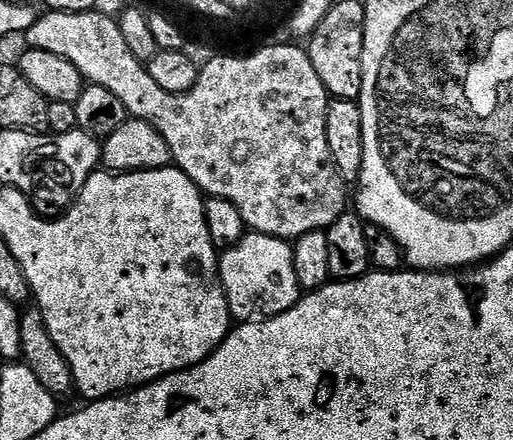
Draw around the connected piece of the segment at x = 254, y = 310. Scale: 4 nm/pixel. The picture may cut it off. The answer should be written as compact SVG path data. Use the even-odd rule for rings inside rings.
M249 231L231 248L223 249L219 257L220 281L228 299L228 309L232 311L232 319L236 322L259 322L281 316L286 310L296 305L302 295L298 282L298 274L294 274L293 245L277 236L267 236L261 232Z

